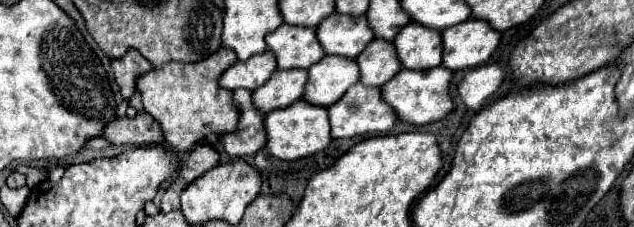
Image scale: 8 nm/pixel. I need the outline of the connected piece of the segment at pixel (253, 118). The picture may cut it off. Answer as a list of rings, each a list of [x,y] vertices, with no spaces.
[[[240,88],[234,92],[234,102],[240,108],[240,124],[236,132],[222,136],[222,146],[228,156],[250,156],[264,146],[264,116],[252,104],[252,92]]]

